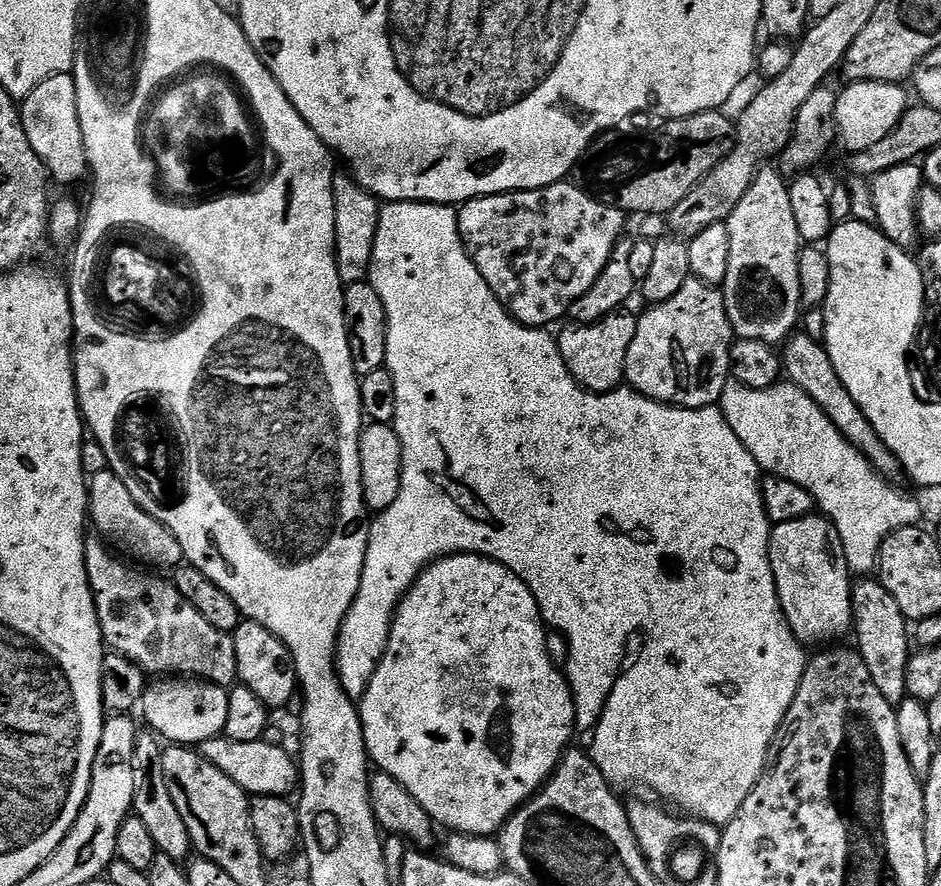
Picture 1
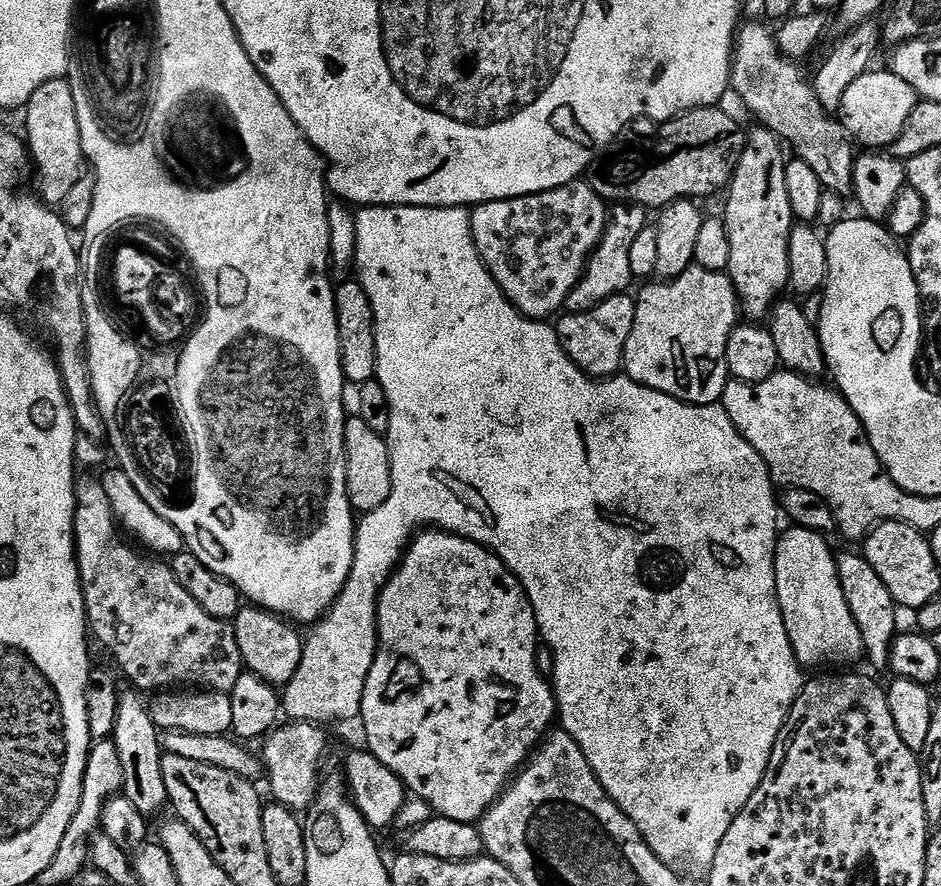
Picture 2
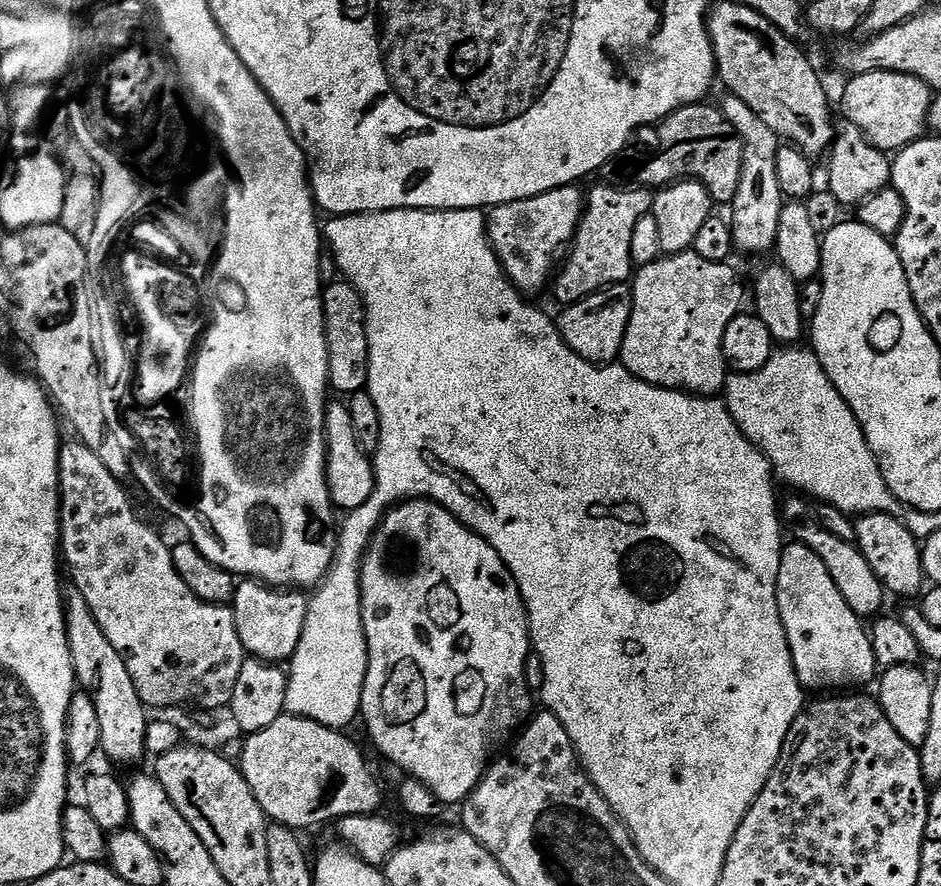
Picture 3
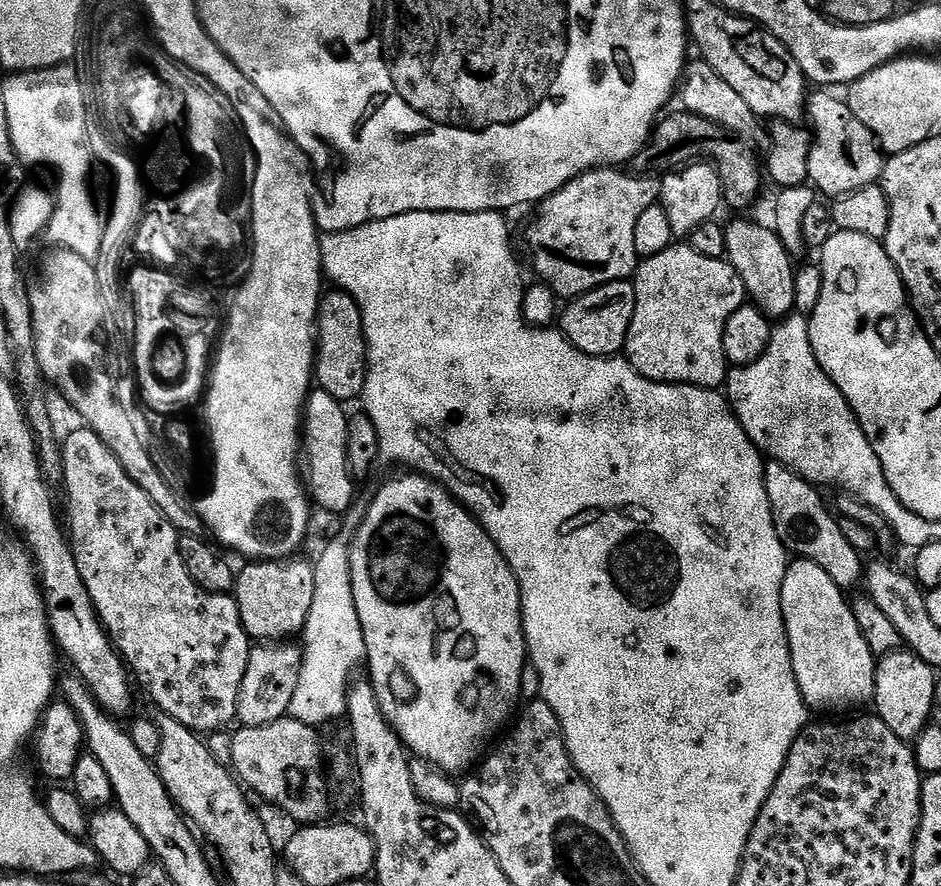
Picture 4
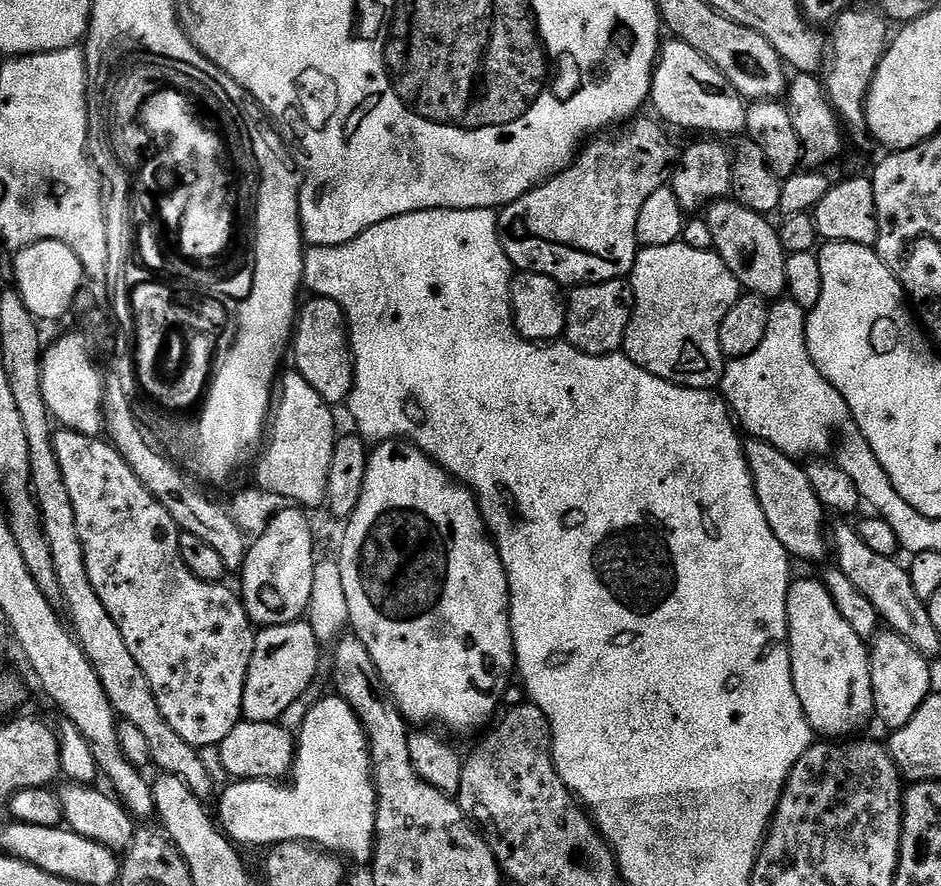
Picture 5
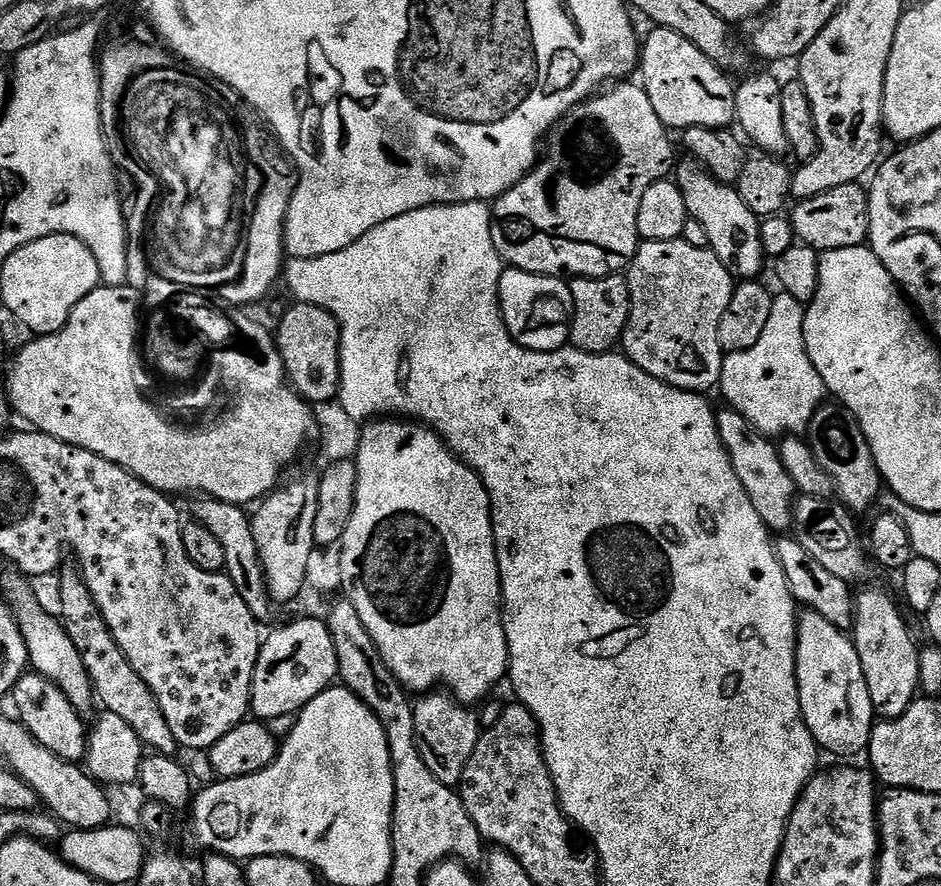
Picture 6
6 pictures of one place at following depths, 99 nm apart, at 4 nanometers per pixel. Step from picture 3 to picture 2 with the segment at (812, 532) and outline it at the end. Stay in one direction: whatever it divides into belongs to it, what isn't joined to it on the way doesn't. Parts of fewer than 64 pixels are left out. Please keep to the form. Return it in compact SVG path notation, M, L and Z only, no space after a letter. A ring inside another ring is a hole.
M859 551L840 552L836 557L838 566L838 582L842 582L842 594L846 594L846 606L850 606L850 614L854 614L854 622L858 622L858 634L862 634L864 656L876 668L888 668L890 650L898 635L896 628L896 612L898 606L894 598L890 598L890 590L882 583L882 578L874 571L874 566Z

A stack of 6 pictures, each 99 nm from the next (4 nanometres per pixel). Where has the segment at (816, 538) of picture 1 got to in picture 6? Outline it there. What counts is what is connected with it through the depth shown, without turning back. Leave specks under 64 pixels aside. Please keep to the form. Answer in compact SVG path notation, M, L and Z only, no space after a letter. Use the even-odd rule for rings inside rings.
M807 610L796 621L796 681L802 718L816 740L817 749L836 756L856 756L865 751L877 719L870 702L870 686L862 674L862 662L853 637L830 626L826 618Z

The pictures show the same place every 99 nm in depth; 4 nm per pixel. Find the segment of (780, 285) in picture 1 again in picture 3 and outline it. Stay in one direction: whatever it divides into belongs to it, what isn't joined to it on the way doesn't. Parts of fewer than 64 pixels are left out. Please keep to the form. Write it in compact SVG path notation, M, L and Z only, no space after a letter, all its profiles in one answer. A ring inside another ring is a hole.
M725 95L722 111L725 118L734 126L734 130L744 143L744 169L742 182L738 184L738 194L730 205L730 223L732 237L736 243L735 251L749 252L752 256L760 256L763 252L771 253L776 247L778 238L778 220L782 218L782 210L786 197L782 194L782 186L778 186L778 150L782 146L779 136L742 102L742 98Z

